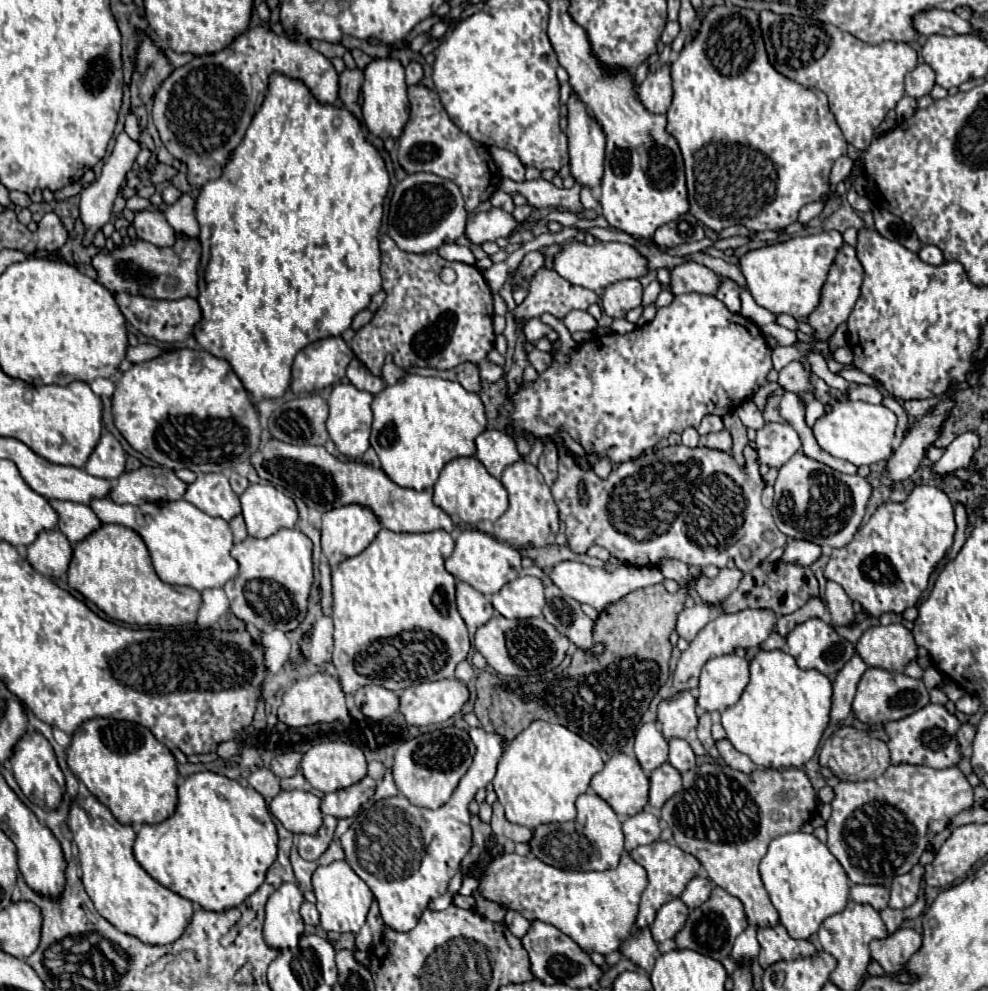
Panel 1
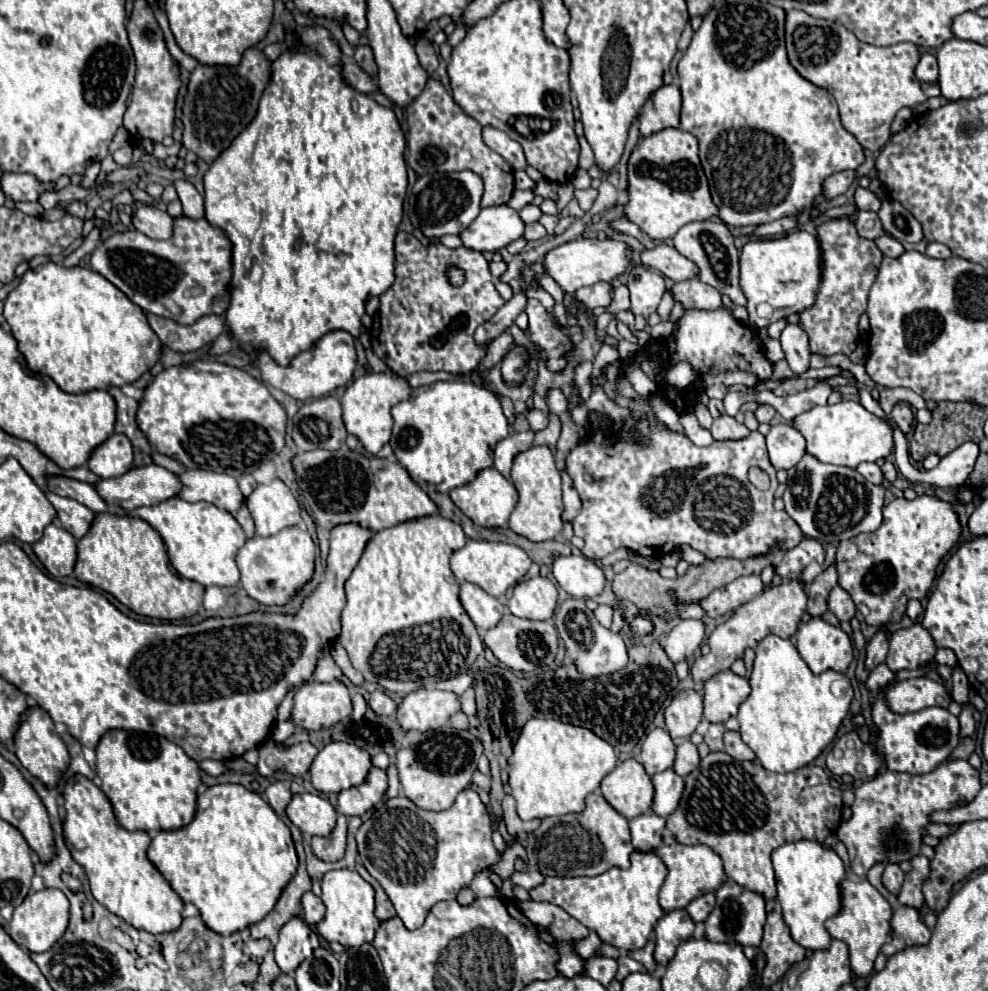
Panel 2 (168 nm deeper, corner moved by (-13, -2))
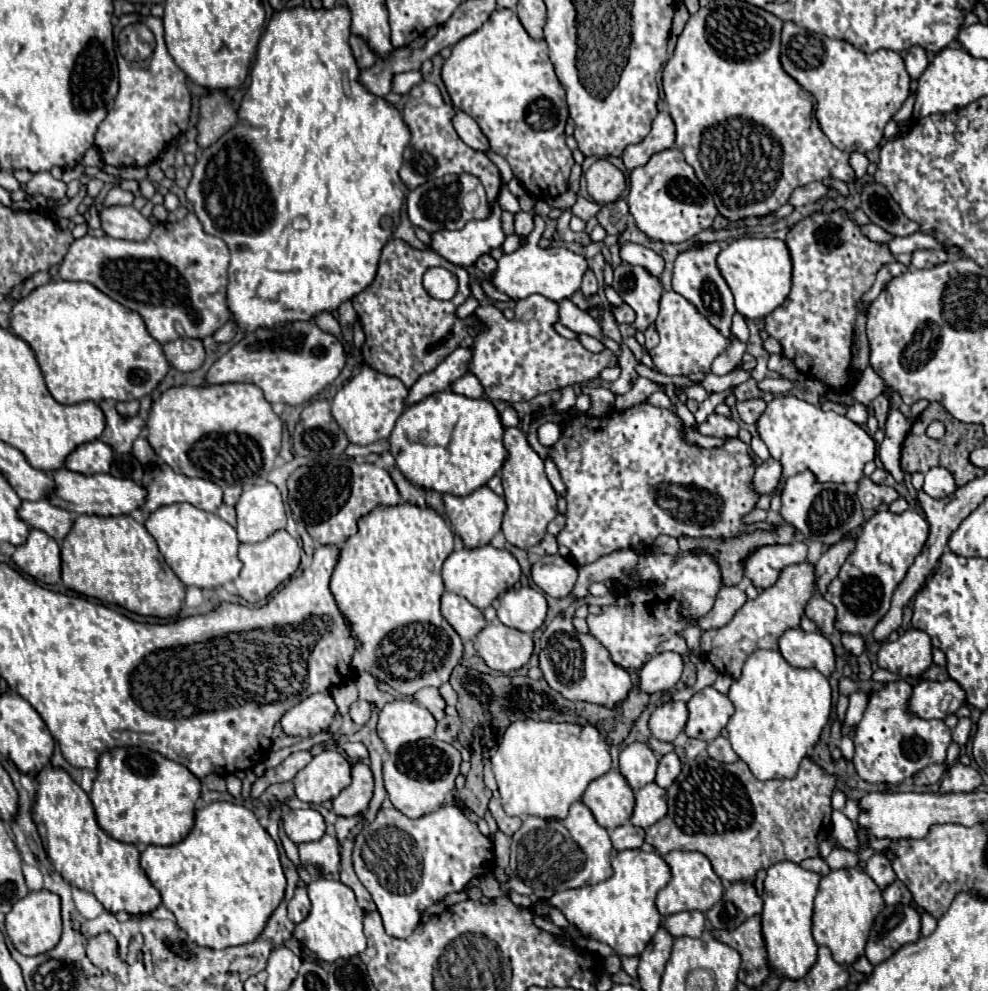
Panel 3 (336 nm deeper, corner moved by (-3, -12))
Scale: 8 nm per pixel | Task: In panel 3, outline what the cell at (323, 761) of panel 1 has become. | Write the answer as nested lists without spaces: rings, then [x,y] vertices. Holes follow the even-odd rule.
[[[323,750],[293,778],[295,796],[309,804],[333,800],[351,784],[351,764],[337,750]]]

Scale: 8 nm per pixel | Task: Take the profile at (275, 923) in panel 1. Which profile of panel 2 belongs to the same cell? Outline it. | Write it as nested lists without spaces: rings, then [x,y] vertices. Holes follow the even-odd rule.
[[[293,918],[279,932],[279,942],[275,944],[275,962],[283,974],[289,974],[305,958],[309,958],[317,946],[317,934],[303,922],[303,918]]]

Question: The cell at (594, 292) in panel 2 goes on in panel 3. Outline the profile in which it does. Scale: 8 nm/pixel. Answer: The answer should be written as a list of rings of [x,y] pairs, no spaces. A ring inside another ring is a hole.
[[[589,270],[589,272],[585,274],[583,284],[581,284],[581,292],[583,292],[583,296],[585,296],[585,298],[591,298],[591,296],[595,296],[595,294],[597,294],[597,290],[599,290],[599,286],[597,286],[597,278],[595,278],[595,276],[593,276],[593,272]]]

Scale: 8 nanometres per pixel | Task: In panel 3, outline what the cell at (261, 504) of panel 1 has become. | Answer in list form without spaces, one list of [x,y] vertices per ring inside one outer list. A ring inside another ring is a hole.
[[[275,484],[251,486],[243,490],[235,510],[239,542],[263,542],[273,532],[287,526],[283,498]]]

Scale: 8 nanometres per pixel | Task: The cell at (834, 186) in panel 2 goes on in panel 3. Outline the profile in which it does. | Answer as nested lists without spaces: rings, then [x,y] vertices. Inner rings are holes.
[[[813,182],[813,184],[805,184],[801,188],[797,188],[797,192],[793,192],[793,196],[789,198],[789,204],[793,206],[805,206],[811,202],[817,202],[819,198],[823,198],[827,194],[829,186],[821,184],[821,182]]]

